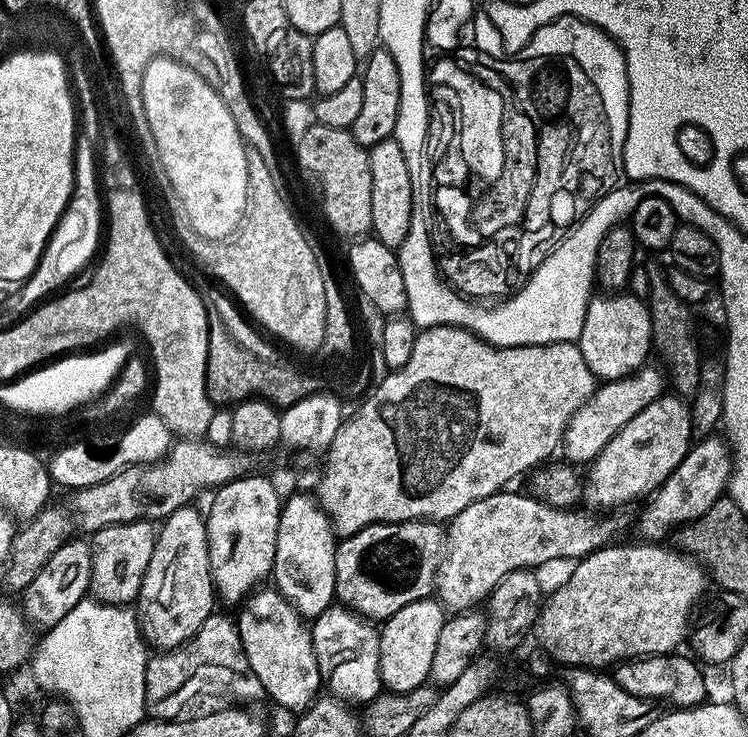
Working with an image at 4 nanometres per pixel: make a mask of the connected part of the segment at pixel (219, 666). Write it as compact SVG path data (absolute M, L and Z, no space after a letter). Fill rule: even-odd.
M214 612L187 643L149 657L145 674L145 700L152 700L152 692L156 692L156 696L164 692L164 715L168 720L174 720L179 717L182 699L192 686L198 688L208 683L220 688L236 688L245 701L261 701L263 696L252 692L252 680L255 678L257 676L251 670L243 650L237 623L231 617L229 619L220 612Z

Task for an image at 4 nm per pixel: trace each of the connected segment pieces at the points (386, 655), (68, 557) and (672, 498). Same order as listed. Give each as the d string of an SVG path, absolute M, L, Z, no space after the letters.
M429 598L402 606L398 614L383 621L380 628L378 670L381 685L390 692L409 692L420 688L429 679L438 634L446 619L446 609L439 599Z
M70 538L58 550L54 550L50 562L42 566L38 578L30 582L30 586L22 593L22 611L28 618L28 623L37 629L49 630L62 621L72 607L77 606L89 595L92 587L92 549L93 545L84 540Z
M713 434L697 439L682 462L678 462L670 478L666 478L666 482L647 501L648 506L640 514L640 532L645 541L660 542L665 539L663 536L671 537L674 530L702 518L702 514L706 514L706 510L727 493L728 480L732 476L732 449L718 437Z

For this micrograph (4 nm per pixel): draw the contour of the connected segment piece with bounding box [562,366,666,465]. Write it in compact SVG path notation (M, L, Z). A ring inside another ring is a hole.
M643 366L631 372L629 376L623 376L617 380L609 380L601 383L593 392L591 398L579 408L564 431L562 452L565 452L569 461L577 465L587 465L595 460L596 456L607 444L634 418L634 414L642 414L650 402L654 402L666 392L666 376L656 368Z

